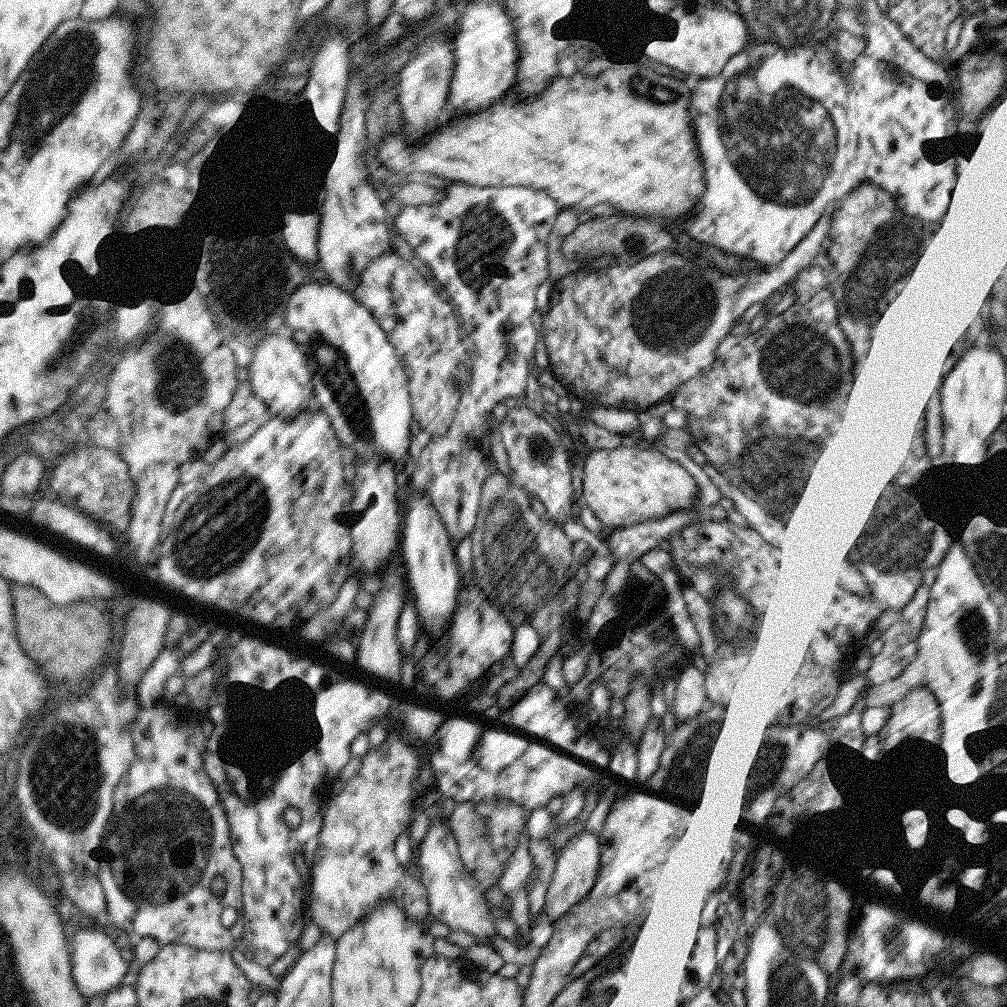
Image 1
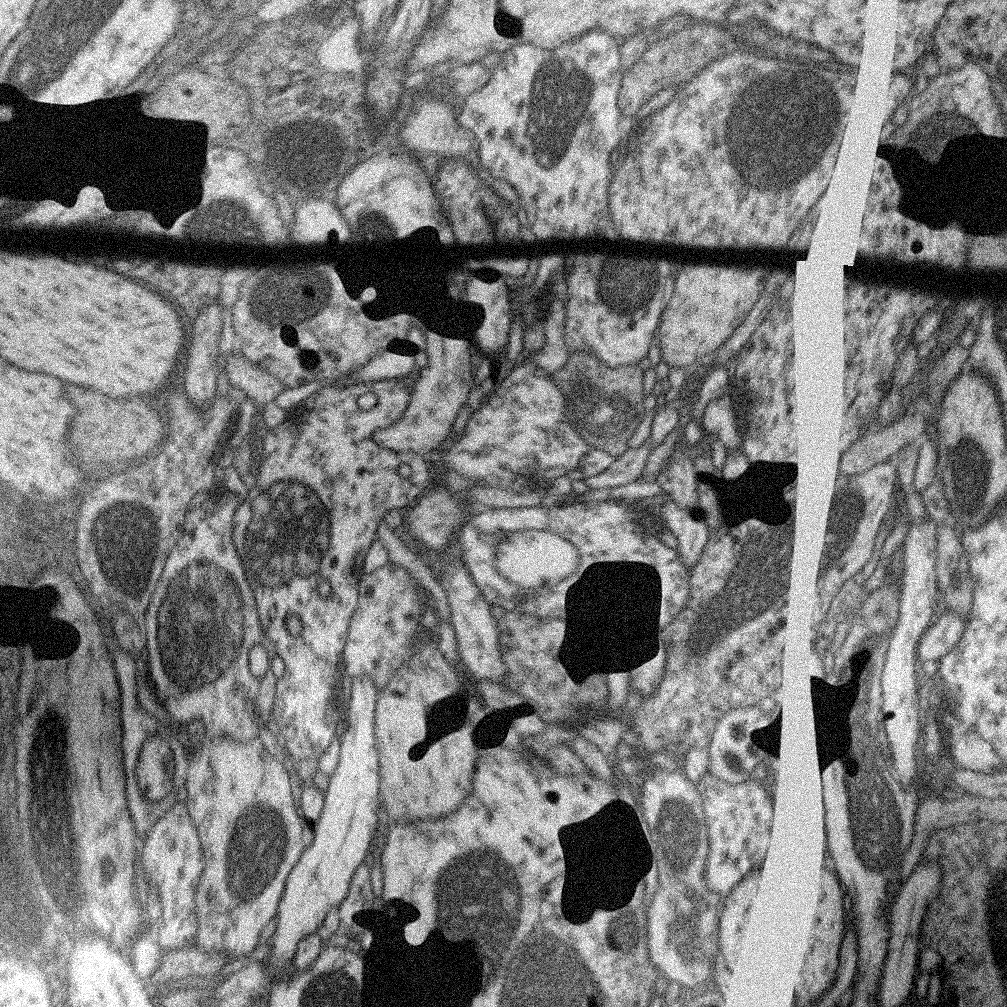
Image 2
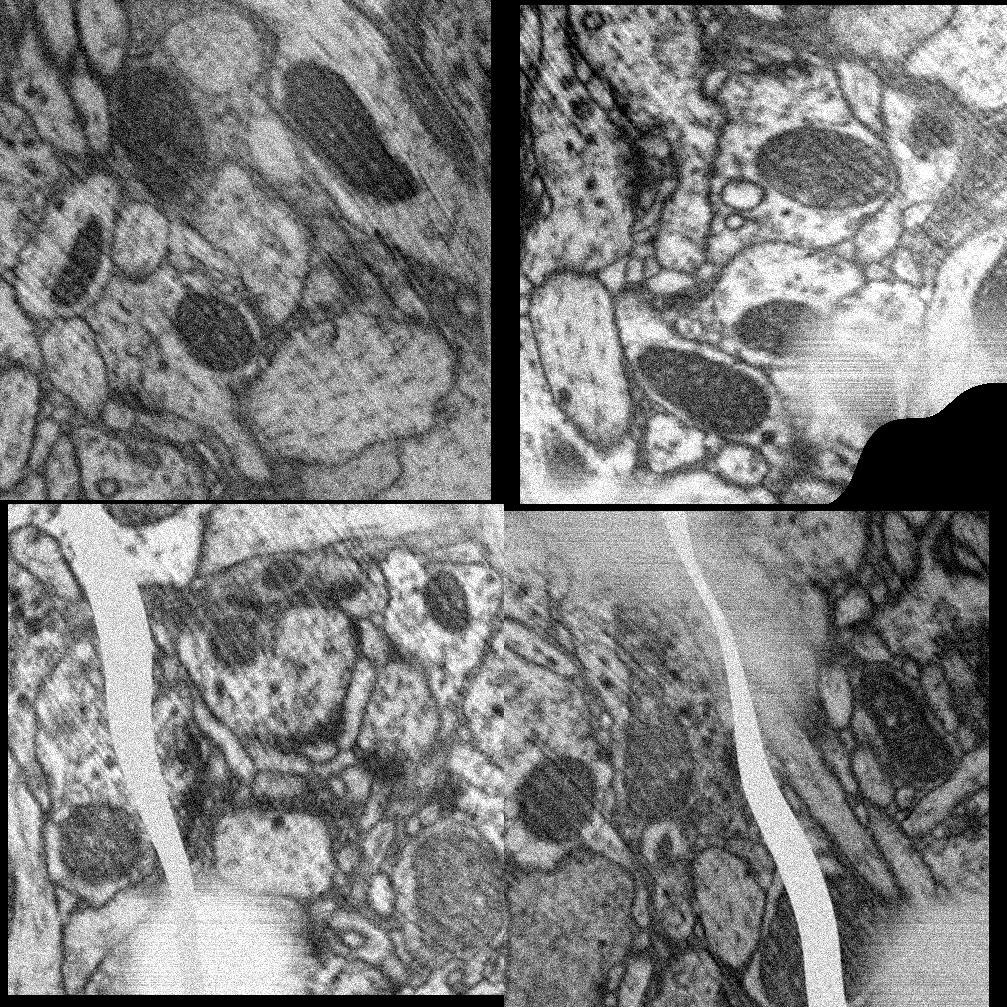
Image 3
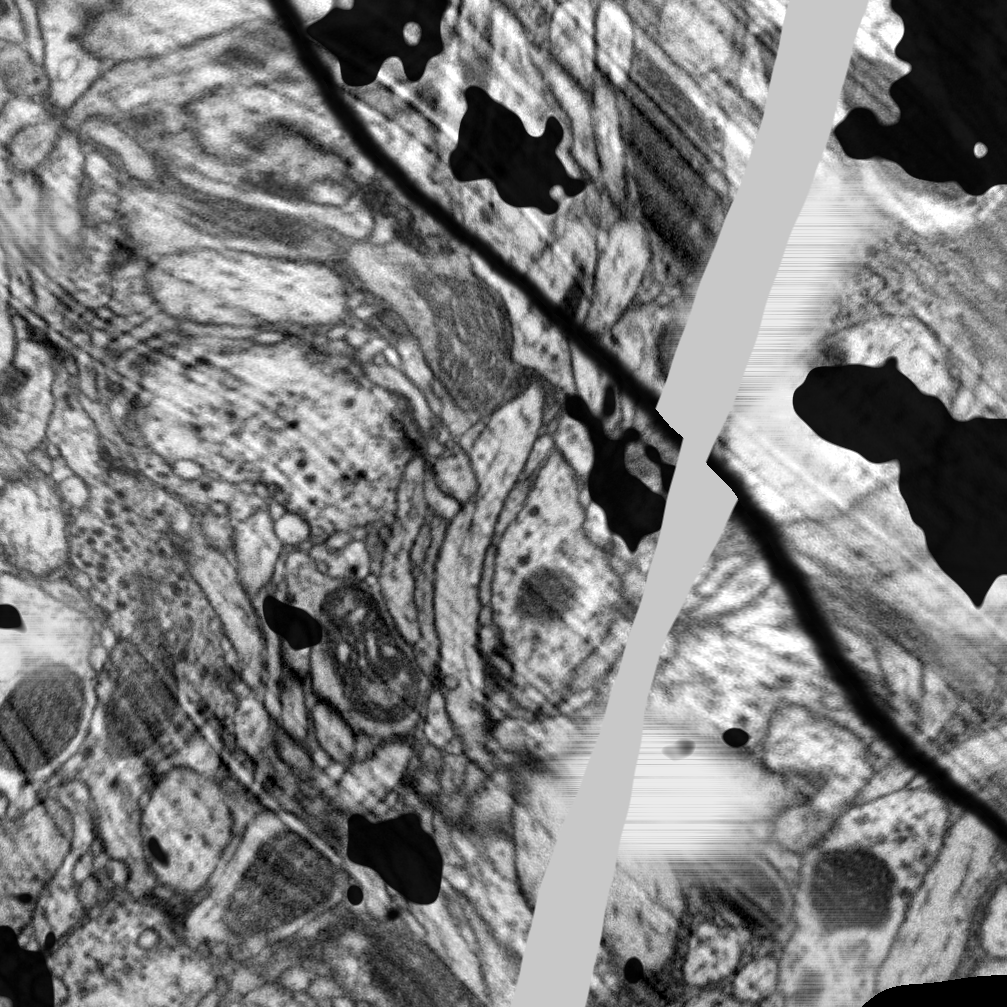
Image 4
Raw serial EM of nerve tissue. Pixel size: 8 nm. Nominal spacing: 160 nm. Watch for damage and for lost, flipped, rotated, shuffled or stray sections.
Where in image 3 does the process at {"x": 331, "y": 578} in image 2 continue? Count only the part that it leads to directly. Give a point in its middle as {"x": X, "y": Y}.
{"x": 646, "y": 50}

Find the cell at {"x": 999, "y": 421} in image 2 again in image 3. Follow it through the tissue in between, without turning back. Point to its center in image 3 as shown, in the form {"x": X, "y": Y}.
{"x": 512, "y": 551}

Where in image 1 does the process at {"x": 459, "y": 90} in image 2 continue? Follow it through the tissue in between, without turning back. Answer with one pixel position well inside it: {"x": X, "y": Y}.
{"x": 414, "y": 194}

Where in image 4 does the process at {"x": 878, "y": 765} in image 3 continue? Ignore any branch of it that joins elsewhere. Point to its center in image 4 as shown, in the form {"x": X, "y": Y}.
{"x": 335, "y": 736}

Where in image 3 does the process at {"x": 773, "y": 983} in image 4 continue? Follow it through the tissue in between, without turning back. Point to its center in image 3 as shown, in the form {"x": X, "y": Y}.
{"x": 741, "y": 465}

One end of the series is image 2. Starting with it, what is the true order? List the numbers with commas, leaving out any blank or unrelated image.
2, 1, 3, 4

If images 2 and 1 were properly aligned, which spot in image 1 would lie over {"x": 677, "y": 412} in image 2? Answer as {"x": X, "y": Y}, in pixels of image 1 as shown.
{"x": 612, "y": 570}

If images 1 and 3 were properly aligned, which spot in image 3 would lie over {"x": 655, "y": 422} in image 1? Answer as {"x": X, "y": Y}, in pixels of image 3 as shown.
{"x": 243, "y": 778}

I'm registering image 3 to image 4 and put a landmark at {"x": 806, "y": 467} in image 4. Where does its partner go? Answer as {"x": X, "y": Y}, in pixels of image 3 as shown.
{"x": 289, "y": 434}

